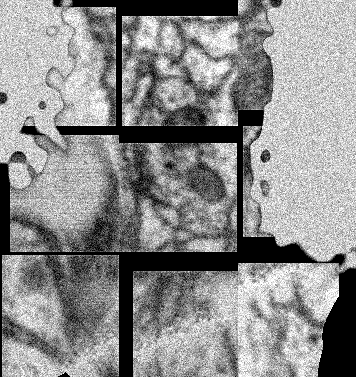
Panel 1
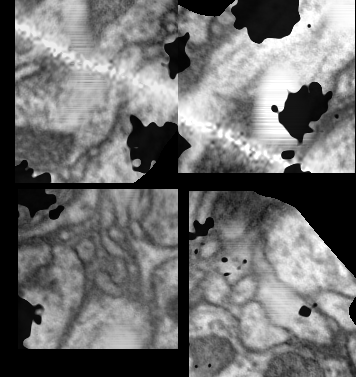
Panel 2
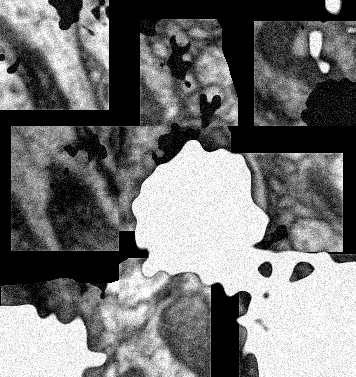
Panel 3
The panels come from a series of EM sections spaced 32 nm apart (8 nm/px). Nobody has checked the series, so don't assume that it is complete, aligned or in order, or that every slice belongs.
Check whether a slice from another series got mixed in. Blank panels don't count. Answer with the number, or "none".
none

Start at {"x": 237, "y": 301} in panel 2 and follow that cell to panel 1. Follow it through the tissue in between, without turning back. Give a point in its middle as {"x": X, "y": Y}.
{"x": 172, "y": 38}

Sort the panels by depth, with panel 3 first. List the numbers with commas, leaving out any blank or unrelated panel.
3, 1, 2

